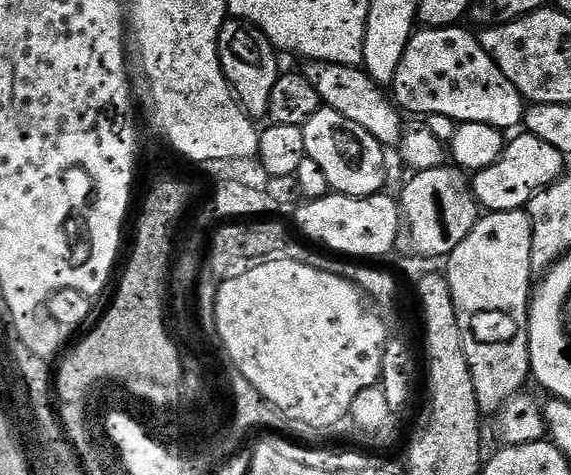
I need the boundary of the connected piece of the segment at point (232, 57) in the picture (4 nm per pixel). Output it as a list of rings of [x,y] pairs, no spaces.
[[[231,17],[222,25],[222,31],[218,37],[218,51],[222,71],[230,82],[230,88],[238,103],[251,118],[265,119],[270,113],[272,88],[276,88],[276,80],[280,73],[279,51],[274,49],[274,45],[266,38],[263,30],[236,17]]]

